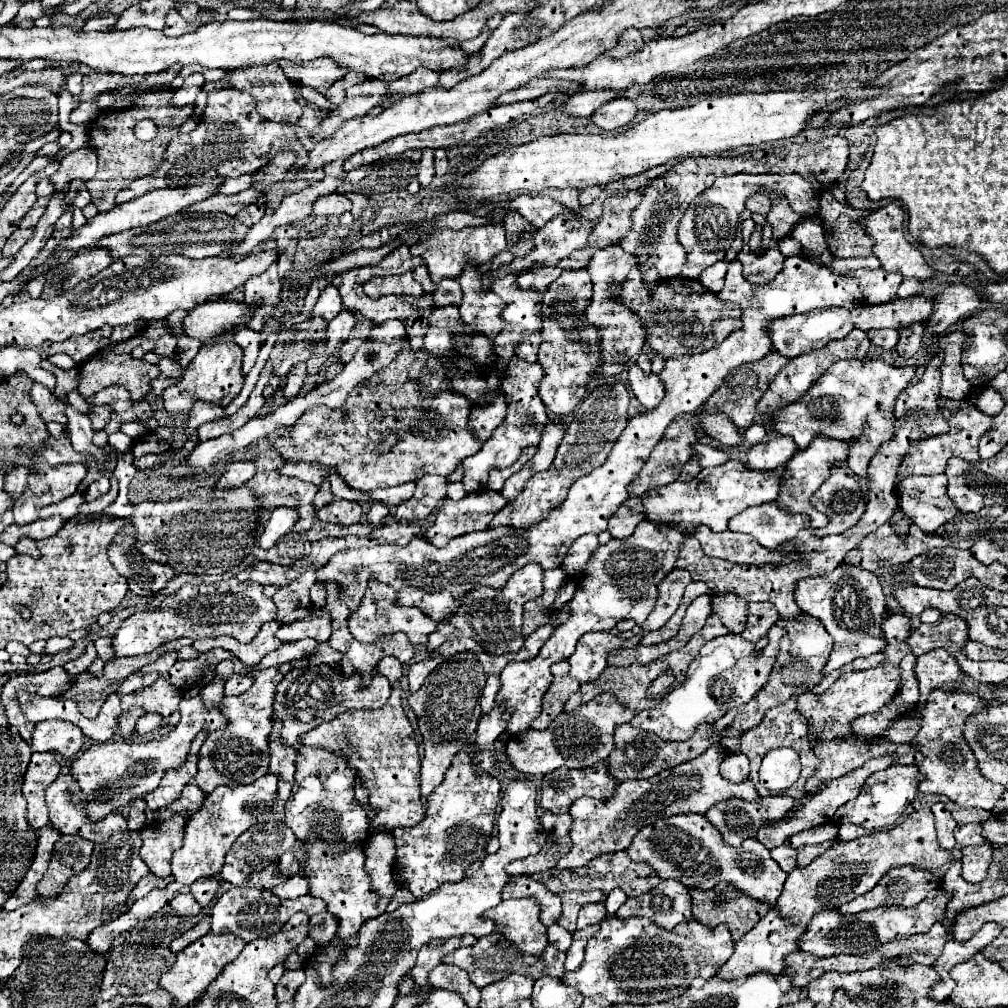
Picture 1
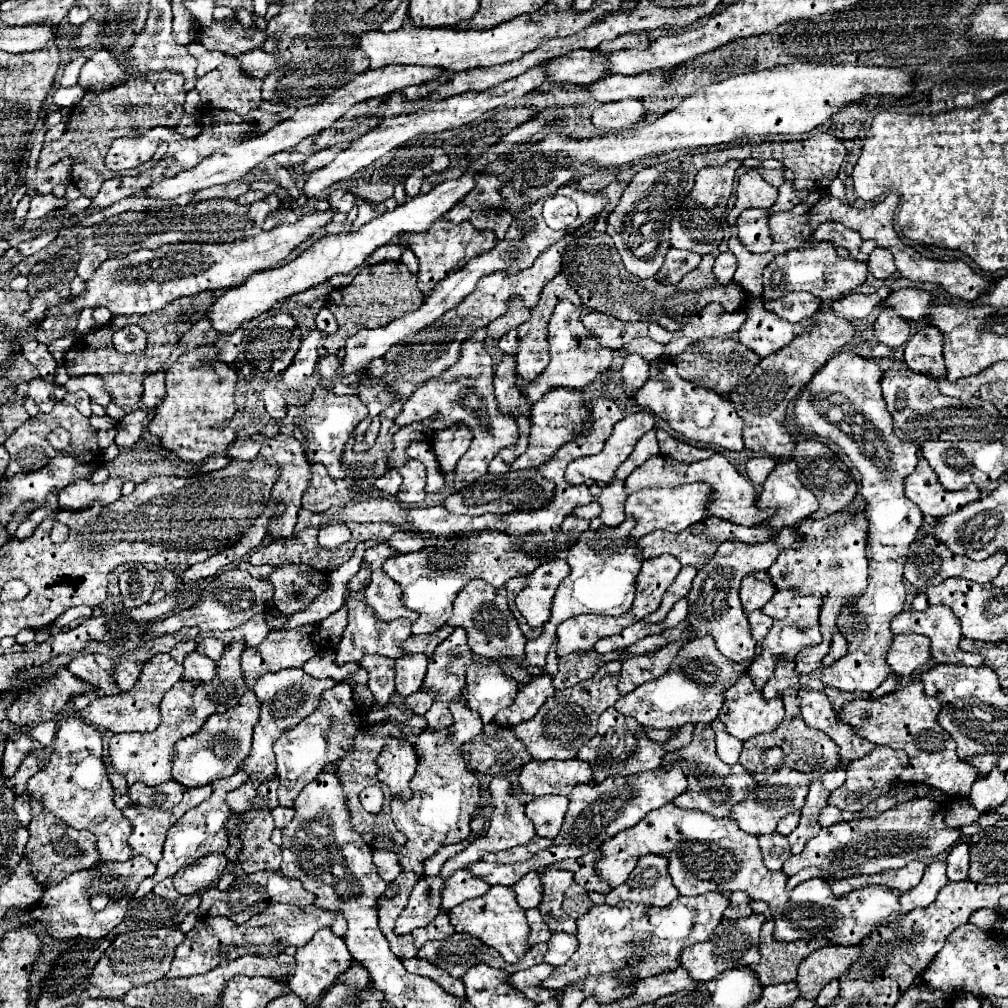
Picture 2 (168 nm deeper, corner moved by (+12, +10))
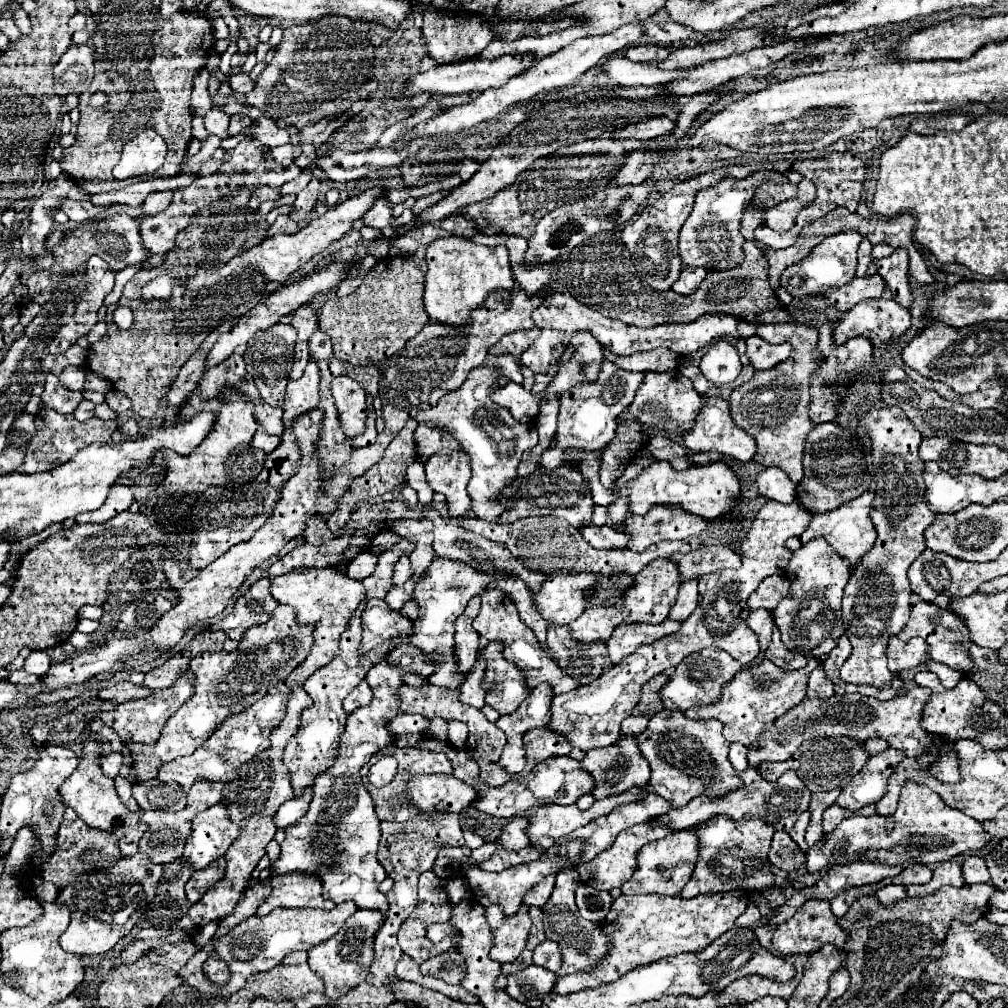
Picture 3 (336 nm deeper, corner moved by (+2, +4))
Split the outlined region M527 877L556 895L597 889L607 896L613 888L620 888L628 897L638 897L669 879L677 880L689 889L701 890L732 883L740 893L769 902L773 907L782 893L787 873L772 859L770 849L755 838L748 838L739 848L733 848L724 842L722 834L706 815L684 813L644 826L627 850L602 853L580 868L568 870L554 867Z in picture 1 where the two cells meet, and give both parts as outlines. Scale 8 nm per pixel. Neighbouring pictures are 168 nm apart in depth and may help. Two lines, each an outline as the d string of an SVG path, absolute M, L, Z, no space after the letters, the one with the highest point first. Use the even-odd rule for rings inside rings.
M696 813L676 814L644 826L626 852L632 861L650 864L663 880L677 880L689 889L701 890L732 883L740 893L769 902L770 907L776 906L787 878L787 873L772 859L770 849L755 838L748 838L739 848L728 846L706 815Z
M626 850L602 853L580 868L568 870L554 867L548 871L527 875L527 877L539 882L539 884L545 886L545 889L556 895L597 889L607 896L613 888L620 888L628 897L638 897L648 890L655 889L663 881L650 864L632 861Z

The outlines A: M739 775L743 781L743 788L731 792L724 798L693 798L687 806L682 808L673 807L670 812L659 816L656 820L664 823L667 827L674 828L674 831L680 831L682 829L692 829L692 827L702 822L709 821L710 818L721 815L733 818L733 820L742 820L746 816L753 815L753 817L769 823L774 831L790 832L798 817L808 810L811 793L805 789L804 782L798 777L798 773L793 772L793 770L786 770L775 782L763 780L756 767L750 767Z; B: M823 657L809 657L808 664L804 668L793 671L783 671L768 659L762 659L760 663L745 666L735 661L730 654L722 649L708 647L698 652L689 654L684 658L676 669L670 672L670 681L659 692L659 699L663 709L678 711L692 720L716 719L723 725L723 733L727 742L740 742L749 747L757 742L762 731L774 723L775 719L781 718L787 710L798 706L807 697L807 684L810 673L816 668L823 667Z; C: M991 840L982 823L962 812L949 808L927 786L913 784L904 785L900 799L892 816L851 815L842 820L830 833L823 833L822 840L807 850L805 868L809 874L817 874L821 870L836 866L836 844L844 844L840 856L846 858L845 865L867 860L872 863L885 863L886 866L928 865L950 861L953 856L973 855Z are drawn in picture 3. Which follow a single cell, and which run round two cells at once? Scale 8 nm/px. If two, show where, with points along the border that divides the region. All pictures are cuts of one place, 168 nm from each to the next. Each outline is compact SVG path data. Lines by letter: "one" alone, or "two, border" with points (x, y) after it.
A: one
B: two, border (746, 666), (721, 689), (721, 695), (717, 702), (690, 707), (685, 713)
C: one

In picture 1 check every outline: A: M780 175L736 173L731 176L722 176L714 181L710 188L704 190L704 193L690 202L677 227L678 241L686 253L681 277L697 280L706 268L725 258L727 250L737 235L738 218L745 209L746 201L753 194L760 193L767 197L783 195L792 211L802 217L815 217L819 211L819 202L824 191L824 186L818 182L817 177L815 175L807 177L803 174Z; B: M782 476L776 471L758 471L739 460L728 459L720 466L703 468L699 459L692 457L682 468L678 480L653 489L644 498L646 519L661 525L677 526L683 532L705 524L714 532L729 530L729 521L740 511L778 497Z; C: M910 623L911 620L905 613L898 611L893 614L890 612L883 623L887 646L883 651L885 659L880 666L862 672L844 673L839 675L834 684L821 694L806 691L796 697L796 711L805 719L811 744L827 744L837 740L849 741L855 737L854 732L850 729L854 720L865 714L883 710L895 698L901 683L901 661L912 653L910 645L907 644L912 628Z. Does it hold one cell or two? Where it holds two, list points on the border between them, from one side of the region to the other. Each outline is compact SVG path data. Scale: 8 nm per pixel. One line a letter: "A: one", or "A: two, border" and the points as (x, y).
A: one
B: two, border (702, 469), (692, 479), (677, 480)
C: one

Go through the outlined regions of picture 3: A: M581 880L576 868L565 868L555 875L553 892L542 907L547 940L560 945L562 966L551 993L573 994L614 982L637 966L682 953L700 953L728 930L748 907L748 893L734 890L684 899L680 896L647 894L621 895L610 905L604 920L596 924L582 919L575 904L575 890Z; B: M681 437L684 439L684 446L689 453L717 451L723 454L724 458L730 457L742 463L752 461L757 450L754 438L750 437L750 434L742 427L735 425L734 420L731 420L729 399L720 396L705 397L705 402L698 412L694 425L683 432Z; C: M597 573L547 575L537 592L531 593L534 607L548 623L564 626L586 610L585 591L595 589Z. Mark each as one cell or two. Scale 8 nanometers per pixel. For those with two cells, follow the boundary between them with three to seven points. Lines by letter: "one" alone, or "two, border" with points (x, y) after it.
A: two, border (599, 924), (601, 931), (609, 940), (607, 951), (592, 967), (580, 968), (559, 976)
B: one
C: one

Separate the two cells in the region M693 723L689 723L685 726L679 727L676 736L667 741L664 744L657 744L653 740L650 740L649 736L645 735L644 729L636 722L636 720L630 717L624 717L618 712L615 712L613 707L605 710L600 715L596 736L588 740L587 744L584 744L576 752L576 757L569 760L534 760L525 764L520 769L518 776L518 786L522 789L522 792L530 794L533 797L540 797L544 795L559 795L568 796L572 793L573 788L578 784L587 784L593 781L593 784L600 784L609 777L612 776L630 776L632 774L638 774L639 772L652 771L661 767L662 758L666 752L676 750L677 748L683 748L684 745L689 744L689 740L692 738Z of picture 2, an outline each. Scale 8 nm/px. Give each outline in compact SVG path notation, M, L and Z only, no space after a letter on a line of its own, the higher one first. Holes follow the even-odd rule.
M613 707L600 715L596 736L588 740L576 752L576 758L588 762L592 767L593 784L600 784L612 776L630 776L639 772L652 771L661 767L662 758L666 752L683 748L692 738L693 723L679 727L676 736L664 744L657 744L645 735L644 729L630 717L624 717L615 712Z
M571 758L569 760L534 760L525 764L520 769L518 776L518 786L522 792L530 794L533 797L544 795L568 796L572 793L573 788L578 784L587 784L593 781L592 767L588 762Z

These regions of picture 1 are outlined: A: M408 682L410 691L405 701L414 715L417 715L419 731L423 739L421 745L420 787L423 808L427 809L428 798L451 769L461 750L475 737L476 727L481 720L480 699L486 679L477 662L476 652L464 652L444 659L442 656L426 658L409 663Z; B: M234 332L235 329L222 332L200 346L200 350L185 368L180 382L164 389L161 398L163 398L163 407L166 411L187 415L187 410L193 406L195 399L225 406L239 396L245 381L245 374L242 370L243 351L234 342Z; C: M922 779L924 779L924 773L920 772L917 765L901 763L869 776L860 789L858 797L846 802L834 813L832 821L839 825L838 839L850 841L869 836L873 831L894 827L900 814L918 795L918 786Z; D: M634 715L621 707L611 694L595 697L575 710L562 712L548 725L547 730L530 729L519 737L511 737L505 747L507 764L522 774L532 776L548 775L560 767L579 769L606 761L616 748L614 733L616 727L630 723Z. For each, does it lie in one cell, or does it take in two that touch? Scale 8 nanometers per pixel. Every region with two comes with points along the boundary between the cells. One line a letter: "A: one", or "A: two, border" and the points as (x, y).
A: two, border (444, 659), (423, 680), (416, 691), (409, 693)
B: one
C: two, border (839, 825), (841, 823), (854, 823), (872, 831)
D: one

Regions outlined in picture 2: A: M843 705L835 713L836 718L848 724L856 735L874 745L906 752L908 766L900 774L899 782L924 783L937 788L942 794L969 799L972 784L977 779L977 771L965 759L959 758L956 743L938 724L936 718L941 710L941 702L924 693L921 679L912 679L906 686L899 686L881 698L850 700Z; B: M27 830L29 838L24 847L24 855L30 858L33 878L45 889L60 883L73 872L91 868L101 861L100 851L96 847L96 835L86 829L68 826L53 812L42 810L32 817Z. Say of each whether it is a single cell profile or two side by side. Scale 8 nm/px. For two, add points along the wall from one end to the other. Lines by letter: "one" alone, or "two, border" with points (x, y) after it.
A: one
B: one

